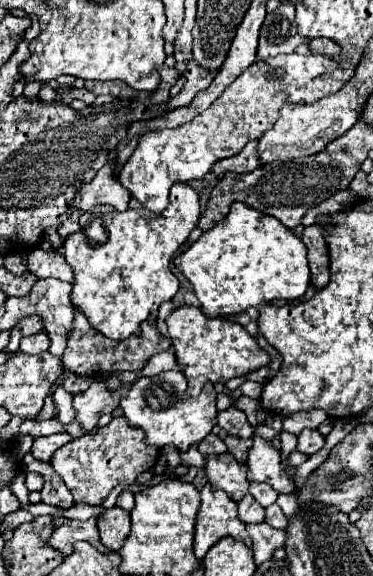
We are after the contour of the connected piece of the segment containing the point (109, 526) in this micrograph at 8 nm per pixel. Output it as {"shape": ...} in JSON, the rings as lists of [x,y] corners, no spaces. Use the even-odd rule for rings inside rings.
{"shape":[[[118,506],[104,510],[98,516],[100,542],[110,550],[120,550],[130,532],[130,514]]]}

